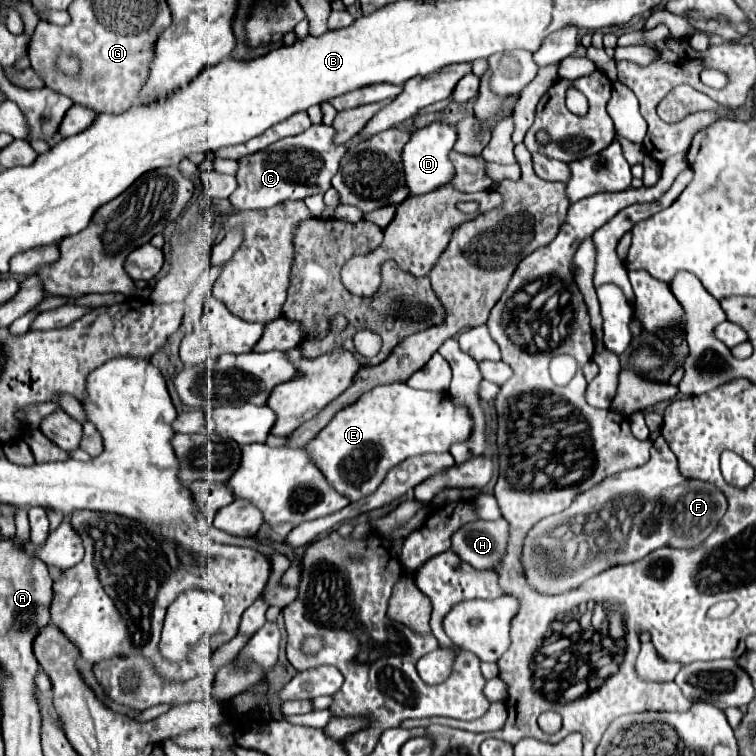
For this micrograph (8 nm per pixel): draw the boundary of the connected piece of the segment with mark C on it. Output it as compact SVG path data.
M313 124L297 136L283 138L261 152L241 158L237 170L239 186L229 196L229 202L237 210L249 210L275 206L285 200L303 200L313 194L325 194L331 188L331 178L339 170L339 162L345 152L345 144L335 144L335 128Z

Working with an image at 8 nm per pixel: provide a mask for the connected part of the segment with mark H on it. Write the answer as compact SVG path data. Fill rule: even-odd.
M505 518L487 522L477 520L475 524L463 526L455 532L453 552L477 570L495 570L507 552L509 522Z

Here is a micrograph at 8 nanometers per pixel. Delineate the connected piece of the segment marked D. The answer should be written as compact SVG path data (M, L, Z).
M433 122L411 134L411 140L403 148L405 180L407 180L411 194L425 194L451 182L451 178L455 176L455 168L449 160L449 152L453 150L455 142L457 142L457 128L451 124L443 124L443 122Z

